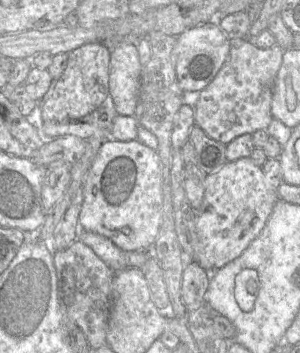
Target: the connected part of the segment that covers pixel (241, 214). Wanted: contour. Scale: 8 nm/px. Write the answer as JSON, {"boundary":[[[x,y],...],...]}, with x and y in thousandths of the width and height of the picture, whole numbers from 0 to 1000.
{"boundary":[[[833,445],[800,448],[770,459],[757,456],[720,487],[690,493],[680,564],[670,586],[653,598],[660,683],[647,737],[677,762],[710,773],[793,731],[870,660],[923,564],[933,564],[923,535],[887,518],[873,473],[853,467]]]}

